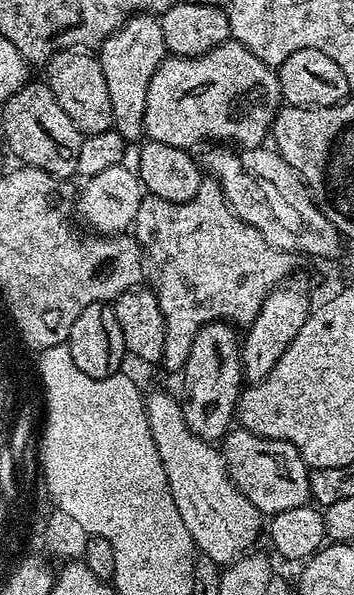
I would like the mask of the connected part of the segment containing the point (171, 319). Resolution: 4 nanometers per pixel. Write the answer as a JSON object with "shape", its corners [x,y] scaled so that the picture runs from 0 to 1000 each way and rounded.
{"shape":[[[599,299],[568,301],[559,326],[511,343],[410,328],[367,390],[401,418],[424,471],[429,464],[424,482],[441,492],[469,548],[460,617],[517,620],[537,582],[571,548],[613,541],[641,541],[658,548],[712,545],[740,508],[751,508],[763,492],[833,459],[825,455],[836,450],[839,432],[763,413],[763,407],[751,407],[751,400],[740,400],[718,380],[669,366],[644,345],[633,321]]]}

